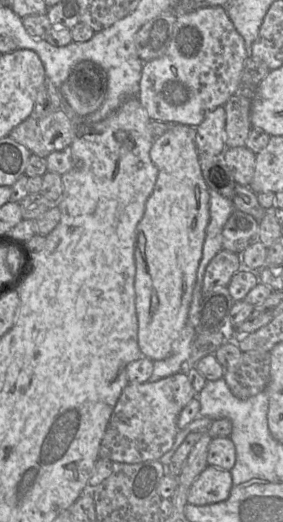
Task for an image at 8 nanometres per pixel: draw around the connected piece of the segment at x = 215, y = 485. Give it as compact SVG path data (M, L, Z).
M208 465L192 483L187 503L202 506L224 501L229 497L231 488L231 472Z

